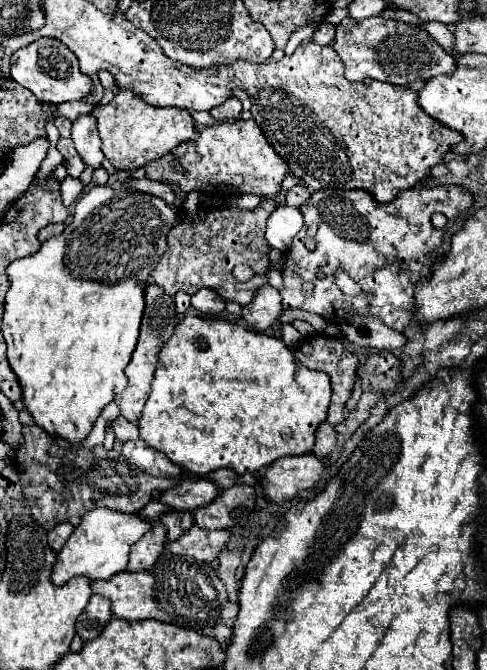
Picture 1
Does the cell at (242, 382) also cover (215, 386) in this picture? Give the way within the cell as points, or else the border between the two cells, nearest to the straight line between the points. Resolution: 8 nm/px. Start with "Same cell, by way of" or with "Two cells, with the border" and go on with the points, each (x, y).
Same cell, by way of (229, 385)

